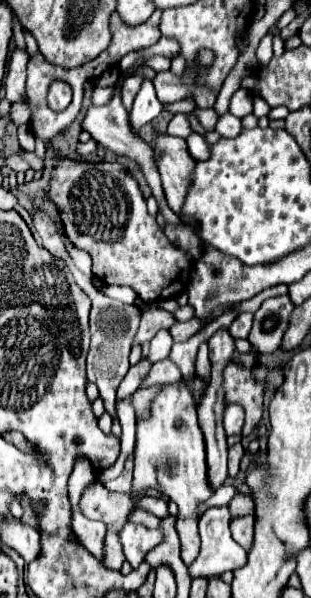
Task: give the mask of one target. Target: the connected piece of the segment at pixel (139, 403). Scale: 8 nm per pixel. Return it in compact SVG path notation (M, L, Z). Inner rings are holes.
M160 385L150 387L150 389L140 389L140 391L136 391L136 393L132 395L136 415L146 415L146 407L150 407L150 399L154 397L154 391L156 391L158 387L160 387Z

